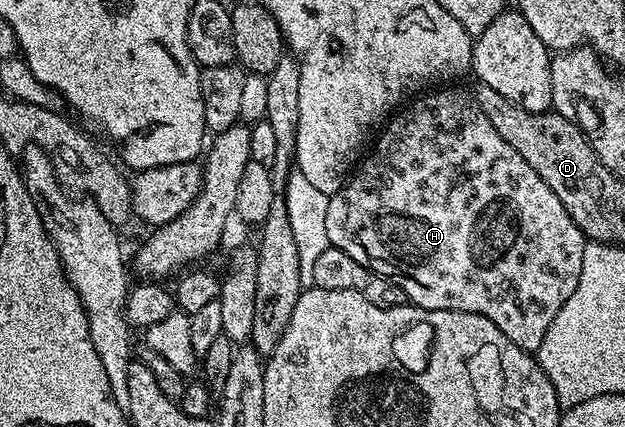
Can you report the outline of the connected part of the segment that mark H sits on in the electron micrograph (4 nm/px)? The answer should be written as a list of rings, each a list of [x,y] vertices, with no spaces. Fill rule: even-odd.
[[[444,86],[413,99],[383,125],[382,131],[384,133],[380,137],[375,137],[376,149],[363,157],[359,167],[347,177],[344,187],[328,197],[326,238],[329,245],[338,250],[346,250],[346,254],[350,254],[354,262],[362,262],[362,266],[393,280],[417,308],[425,308],[431,312],[458,310],[482,314],[490,318],[490,322],[494,322],[494,326],[498,326],[498,330],[502,330],[502,334],[506,334],[506,338],[510,338],[514,346],[535,354],[542,346],[542,338],[546,338],[546,330],[550,330],[550,322],[554,322],[554,317],[558,315],[558,310],[562,310],[566,298],[574,294],[578,278],[582,278],[582,254],[586,237],[582,230],[578,230],[574,218],[566,214],[566,206],[558,202],[558,194],[554,194],[554,190],[550,190],[550,186],[546,186],[546,182],[538,178],[536,171],[530,167],[530,162],[526,162],[526,158],[522,158],[522,154],[518,154],[514,146],[509,146],[498,135],[498,130],[494,130],[494,126],[490,126],[486,114],[482,114],[475,99],[469,93],[467,96],[464,92],[455,92],[452,86]]]

